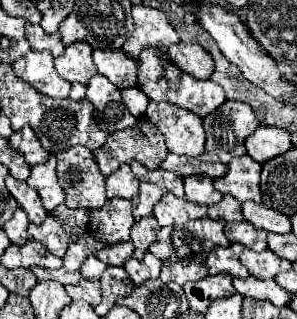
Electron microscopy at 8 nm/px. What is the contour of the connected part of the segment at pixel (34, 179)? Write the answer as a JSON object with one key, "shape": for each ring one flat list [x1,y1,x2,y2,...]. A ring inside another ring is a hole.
{"shape":[[51,155,47,163,43,165,35,165,31,167,31,175,27,179,27,185,37,189,37,193,43,199,43,207,45,211,53,211,57,205,63,203,63,191,57,183,57,175,55,175,55,157]]}

